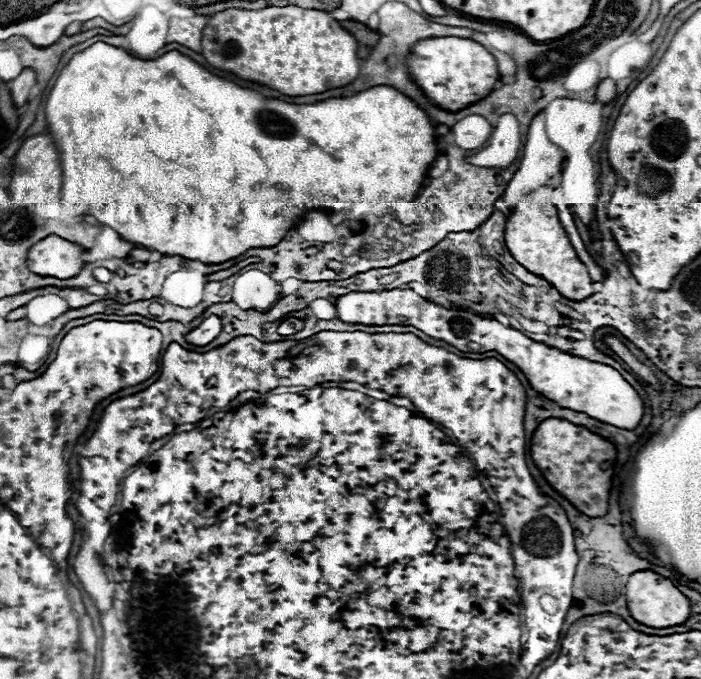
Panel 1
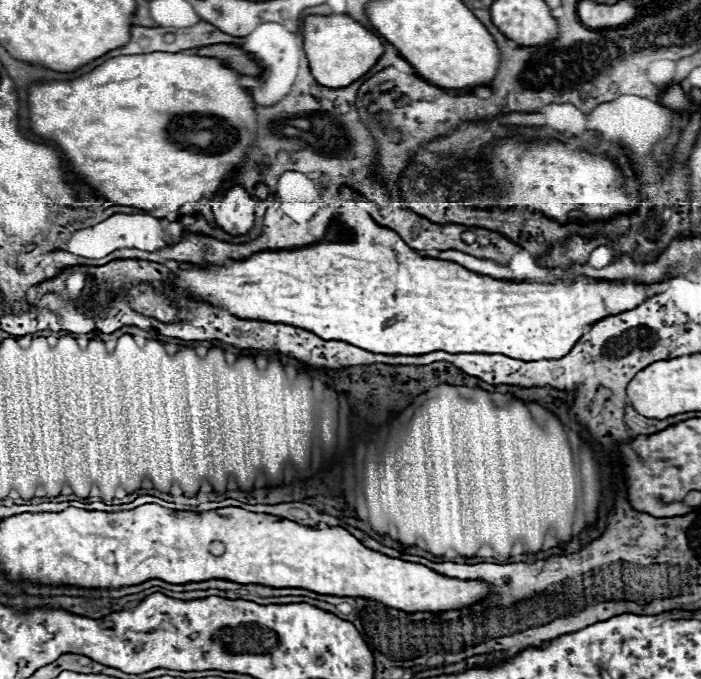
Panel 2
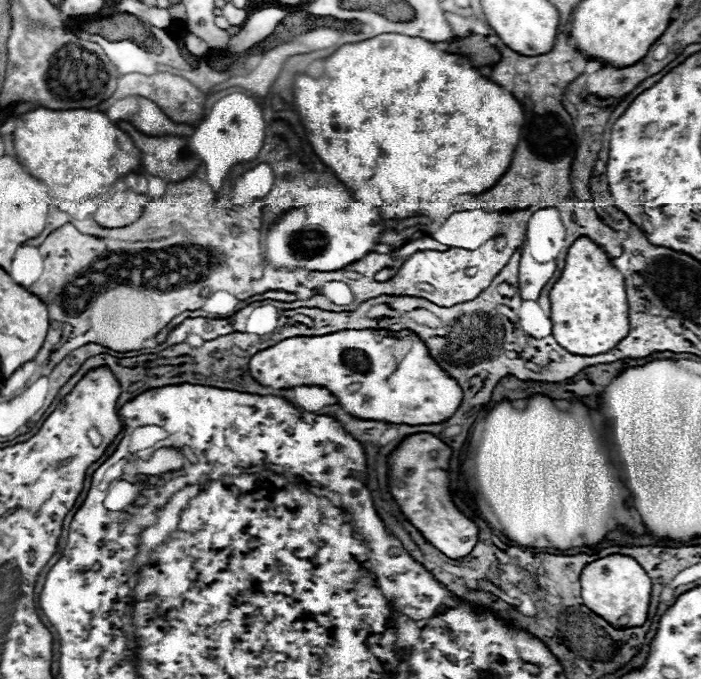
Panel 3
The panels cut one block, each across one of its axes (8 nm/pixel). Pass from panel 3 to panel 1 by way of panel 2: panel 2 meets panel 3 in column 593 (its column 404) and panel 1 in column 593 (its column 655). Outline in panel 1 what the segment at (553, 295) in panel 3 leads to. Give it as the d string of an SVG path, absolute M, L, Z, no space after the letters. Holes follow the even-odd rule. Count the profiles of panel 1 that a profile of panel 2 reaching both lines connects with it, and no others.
M540 188L526 196L510 214L506 220L506 246L516 258L518 264L522 264L528 272L548 280L564 298L568 300L586 300L594 294L592 280L588 276L588 270L576 256L560 220L558 210L550 200L550 190Z

